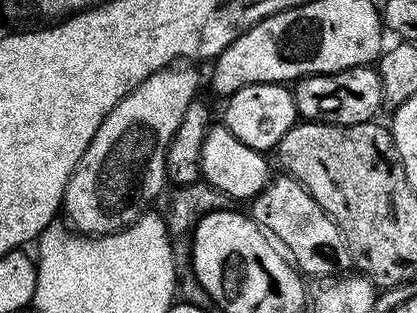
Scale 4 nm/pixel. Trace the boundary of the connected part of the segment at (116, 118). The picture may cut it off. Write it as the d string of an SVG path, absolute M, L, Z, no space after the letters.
M180 64L156 71L150 78L144 79L126 98L120 99L118 105L103 119L64 191L62 212L69 220L67 223L77 233L108 235L128 227L140 219L152 206L153 200L161 194L164 186L167 186L168 147L172 143L178 124L182 122L186 107L199 93L197 90L200 86L200 74L194 68L197 67Z

